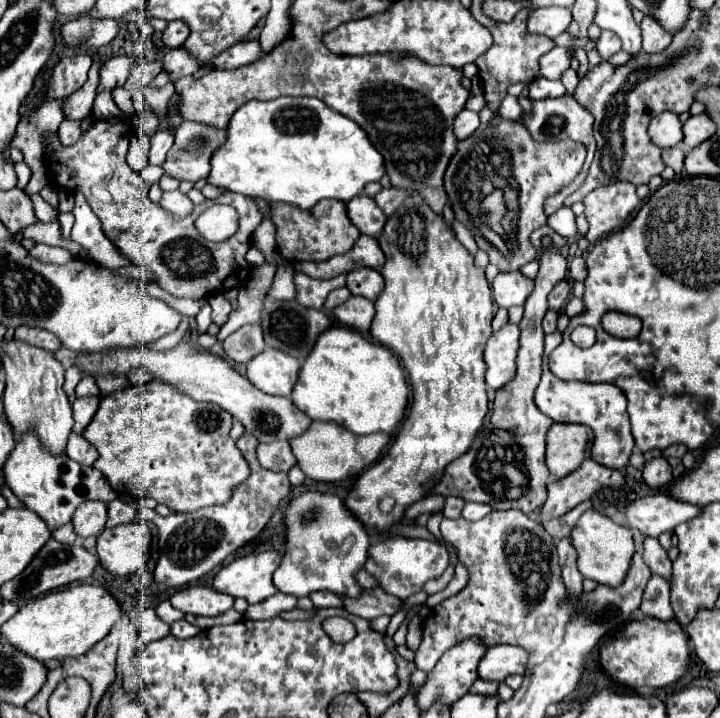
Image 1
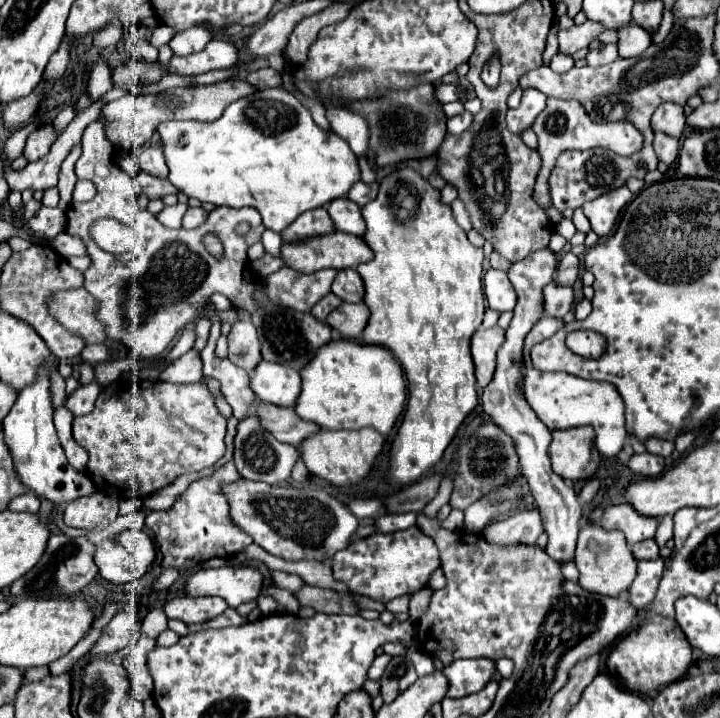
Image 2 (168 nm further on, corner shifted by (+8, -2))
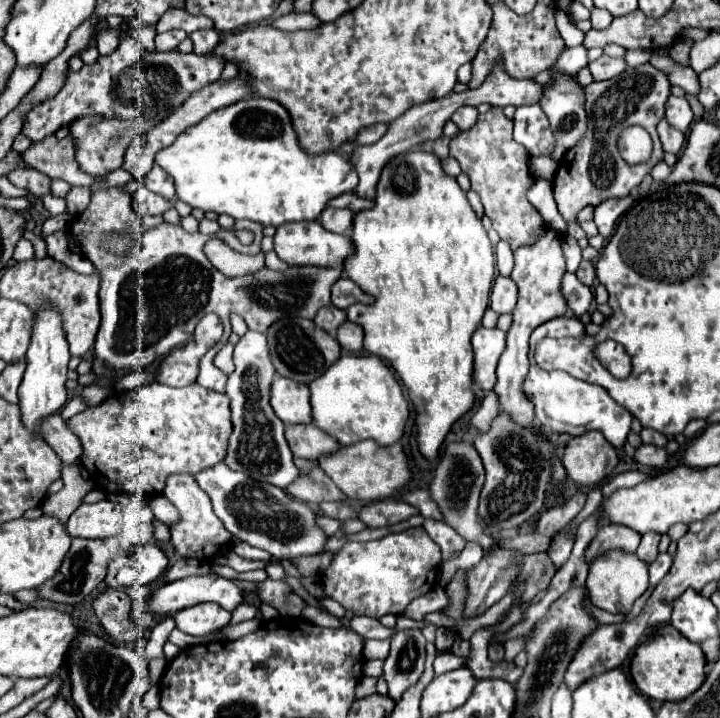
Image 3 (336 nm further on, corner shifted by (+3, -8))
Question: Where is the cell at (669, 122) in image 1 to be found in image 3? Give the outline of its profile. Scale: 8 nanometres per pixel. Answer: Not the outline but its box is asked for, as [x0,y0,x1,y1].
[666,96,694,132]

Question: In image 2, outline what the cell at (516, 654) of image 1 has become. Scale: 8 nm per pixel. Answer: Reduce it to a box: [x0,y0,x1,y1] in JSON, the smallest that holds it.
[443,658,495,698]

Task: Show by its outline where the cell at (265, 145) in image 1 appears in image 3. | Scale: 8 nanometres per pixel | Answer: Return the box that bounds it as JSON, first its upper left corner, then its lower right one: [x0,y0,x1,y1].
[156,96,358,228]

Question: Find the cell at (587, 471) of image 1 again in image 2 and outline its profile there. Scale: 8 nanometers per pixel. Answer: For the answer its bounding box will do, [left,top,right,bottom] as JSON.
[485,510,543,544]

